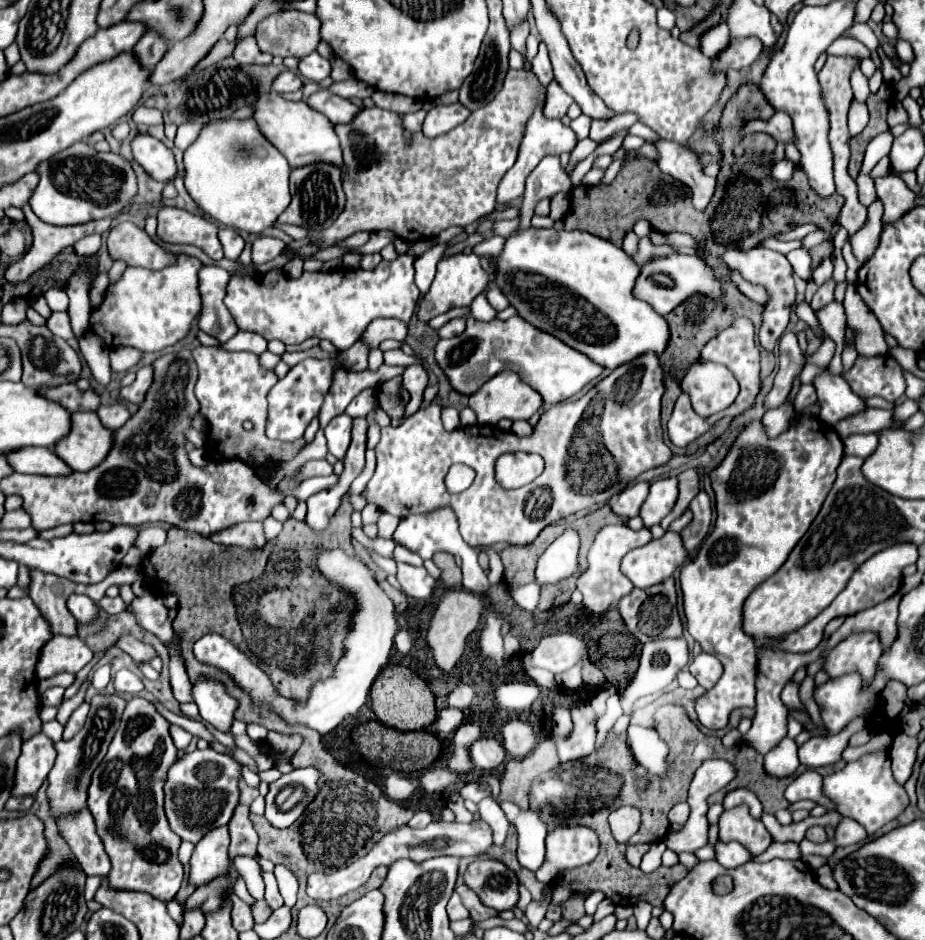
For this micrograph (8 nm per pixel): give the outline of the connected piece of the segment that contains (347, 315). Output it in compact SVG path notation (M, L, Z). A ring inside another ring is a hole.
M400 255L394 261L382 261L372 271L362 269L336 269L330 273L308 273L304 271L300 277L290 277L284 269L268 271L260 277L230 277L226 287L226 307L230 307L230 313L238 325L240 331L252 331L262 335L266 341L280 339L286 345L302 343L310 337L328 339L338 351L348 349L354 345L354 341L360 339L360 335L366 331L368 323L376 317L398 317L402 321L410 321L414 315L420 291L414 283L414 257L412 255Z

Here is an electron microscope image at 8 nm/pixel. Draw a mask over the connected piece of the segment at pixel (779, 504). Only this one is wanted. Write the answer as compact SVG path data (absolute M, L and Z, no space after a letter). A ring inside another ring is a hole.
M796 415L792 425L780 433L778 437L770 439L764 431L764 425L760 419L754 419L750 421L740 433L738 437L734 439L732 447L728 449L726 457L720 461L720 465L716 469L710 471L710 481L712 481L712 489L714 489L714 495L716 495L716 519L714 519L714 527L712 531L704 537L700 549L698 549L698 555L688 561L686 565L682 565L682 571L680 571L680 587L682 587L682 597L684 597L684 615L686 615L686 627L688 627L688 633L694 637L694 641L698 641L702 645L702 649L706 649L706 653L712 653L716 655L724 665L724 673L720 677L720 681L716 683L714 689L710 689L702 699L696 701L696 713L698 713L698 719L702 725L706 725L708 729L718 729L718 727L724 727L728 723L728 715L732 709L736 707L754 707L754 679L756 679L756 647L752 645L754 641L742 631L742 605L744 605L744 599L752 593L752 587L758 587L762 581L766 581L770 575L774 575L782 563L788 559L790 551L794 549L794 545L802 539L802 535L808 531L810 523L816 519L828 491L832 489L832 483L836 481L836 469L840 465L840 459L844 457L844 447L842 447L842 439L838 437L838 433L834 429L830 429L826 423L822 423L818 417L810 417L810 415Z

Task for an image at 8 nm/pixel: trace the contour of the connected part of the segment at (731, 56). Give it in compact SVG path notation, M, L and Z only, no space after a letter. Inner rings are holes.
M746 37L746 39L734 39L720 55L718 61L714 61L716 69L742 69L754 63L754 59L762 51L762 41L758 37Z

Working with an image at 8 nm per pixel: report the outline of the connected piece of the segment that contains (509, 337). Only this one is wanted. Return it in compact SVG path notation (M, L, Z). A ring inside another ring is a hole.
M510 317L508 321L492 319L490 323L468 319L462 335L440 339L436 343L434 359L448 377L452 389L462 395L476 393L480 385L496 377L500 371L514 371L520 381L528 383L534 391L540 393L546 405L566 401L586 383L602 375L602 367L590 361L586 355L560 343L560 339L532 327L520 317Z

